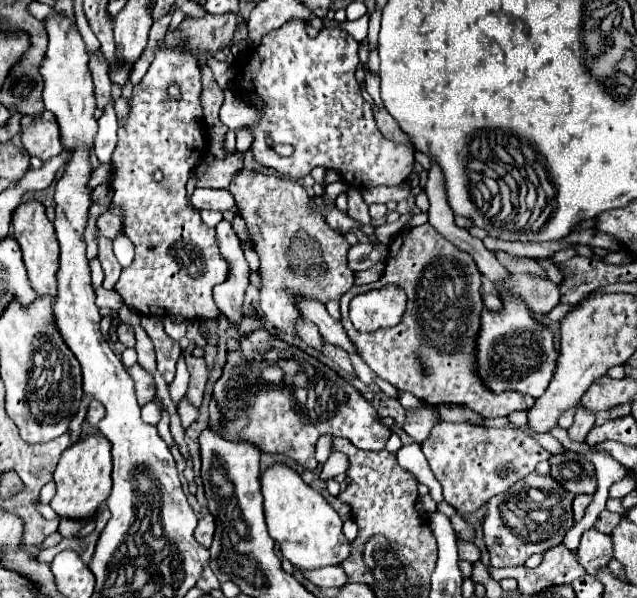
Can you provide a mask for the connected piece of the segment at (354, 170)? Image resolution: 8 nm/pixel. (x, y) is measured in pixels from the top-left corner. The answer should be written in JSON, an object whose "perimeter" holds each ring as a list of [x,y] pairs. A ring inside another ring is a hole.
{"perimeter":[[[290,19],[280,29],[266,33],[262,41],[252,49],[252,71],[244,71],[244,67],[240,67],[240,83],[234,83],[238,91],[254,93],[262,99],[262,107],[256,107],[256,125],[244,129],[254,137],[250,147],[254,161],[264,167],[276,169],[280,175],[290,179],[304,179],[314,167],[322,165],[344,175],[342,179],[348,183],[348,187],[360,191],[366,187],[404,183],[412,171],[414,147],[392,143],[378,131],[372,105],[364,101],[354,77],[358,63],[358,43],[344,29],[324,27],[316,37],[310,37],[304,29],[304,21]],[[266,133],[272,133],[274,145],[292,145],[294,153],[290,157],[278,155],[274,147],[266,143]]]}

